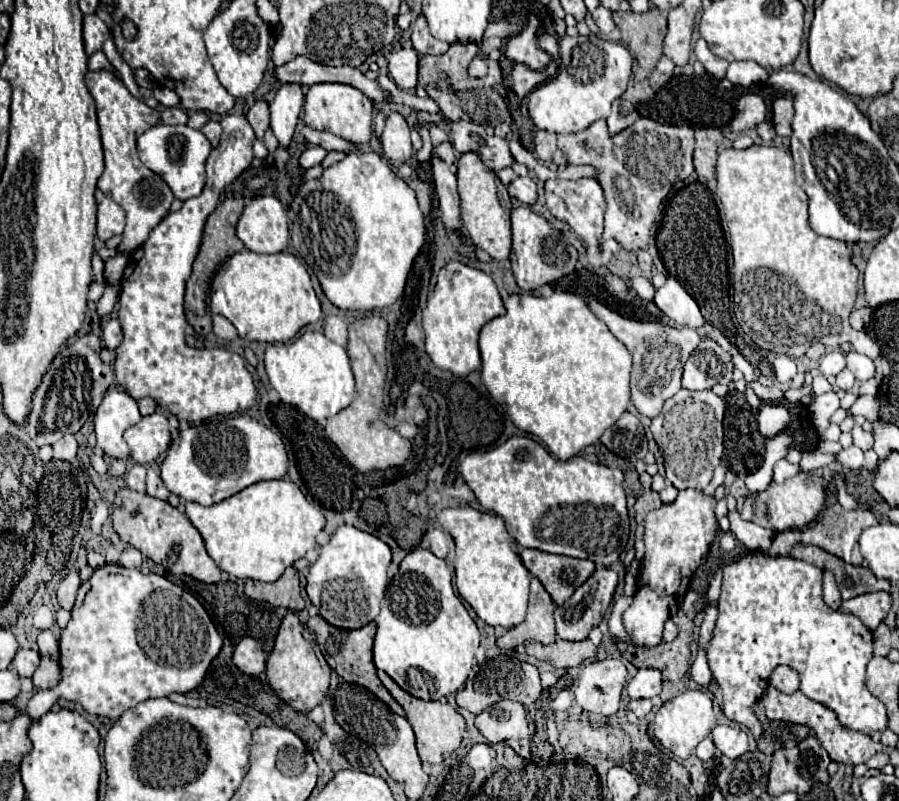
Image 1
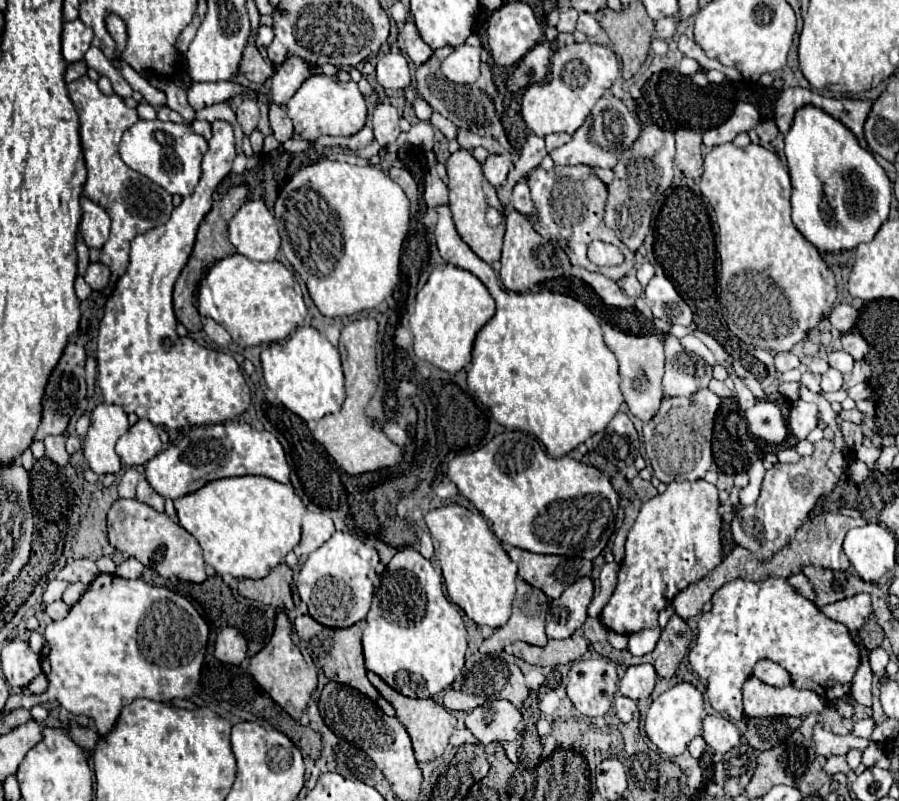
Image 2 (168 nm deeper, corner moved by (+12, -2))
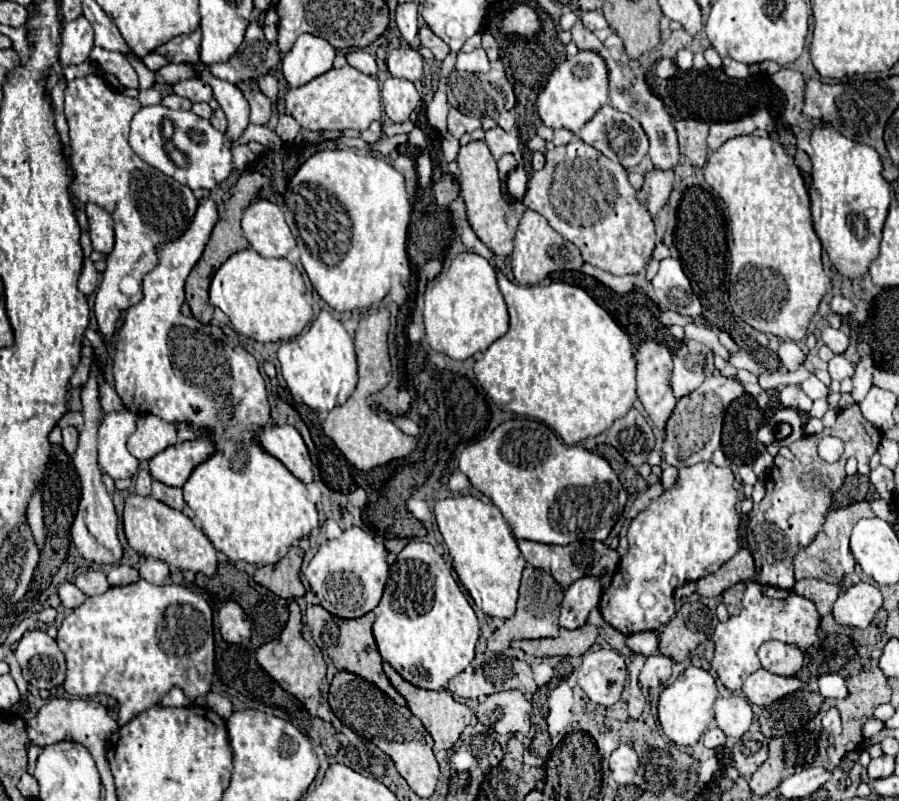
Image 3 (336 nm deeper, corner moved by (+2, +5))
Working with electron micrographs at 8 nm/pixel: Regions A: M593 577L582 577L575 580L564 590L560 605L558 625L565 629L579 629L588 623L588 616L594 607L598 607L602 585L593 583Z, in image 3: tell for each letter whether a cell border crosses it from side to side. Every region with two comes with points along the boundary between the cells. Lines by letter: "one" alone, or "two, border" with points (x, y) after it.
A: one

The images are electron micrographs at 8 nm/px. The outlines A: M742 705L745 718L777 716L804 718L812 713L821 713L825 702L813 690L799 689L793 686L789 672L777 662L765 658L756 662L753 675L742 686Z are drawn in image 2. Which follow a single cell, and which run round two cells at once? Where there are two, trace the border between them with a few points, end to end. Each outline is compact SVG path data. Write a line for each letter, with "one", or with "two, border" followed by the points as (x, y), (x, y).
A: two, border (753, 675), (770, 685), (781, 686), (791, 683)

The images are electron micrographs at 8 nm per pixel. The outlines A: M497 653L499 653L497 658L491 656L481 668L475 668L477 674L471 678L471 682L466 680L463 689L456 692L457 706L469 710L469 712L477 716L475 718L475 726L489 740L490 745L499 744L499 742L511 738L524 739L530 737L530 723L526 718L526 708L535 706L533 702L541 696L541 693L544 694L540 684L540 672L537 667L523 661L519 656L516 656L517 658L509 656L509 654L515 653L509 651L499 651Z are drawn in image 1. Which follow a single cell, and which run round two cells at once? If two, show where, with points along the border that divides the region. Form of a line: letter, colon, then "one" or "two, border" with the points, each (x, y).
A: two, border (526, 707), (515, 700), (501, 699), (476, 715)

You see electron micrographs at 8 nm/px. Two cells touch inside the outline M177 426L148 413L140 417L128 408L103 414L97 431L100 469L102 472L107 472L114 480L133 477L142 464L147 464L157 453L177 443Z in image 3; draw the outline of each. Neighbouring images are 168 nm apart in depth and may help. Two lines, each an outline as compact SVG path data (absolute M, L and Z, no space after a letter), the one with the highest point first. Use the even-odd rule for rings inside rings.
M128 408L102 415L98 425L98 465L112 479L133 477L142 463L127 450L130 435L135 432L138 414Z
M156 415L138 416L135 432L127 440L127 450L142 464L147 464L157 453L177 443L177 426Z

